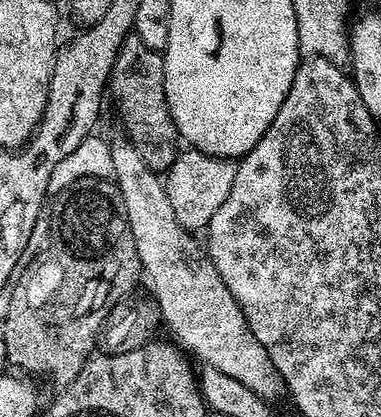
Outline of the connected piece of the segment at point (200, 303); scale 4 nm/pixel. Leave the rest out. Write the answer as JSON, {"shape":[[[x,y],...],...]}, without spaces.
{"shape":[[[112,138],[110,144],[113,157],[113,179],[119,184],[119,192],[125,201],[125,209],[131,222],[133,238],[140,257],[142,274],[145,276],[145,281],[147,277],[147,283],[151,286],[150,294],[159,304],[162,322],[175,334],[174,342],[184,352],[192,351],[200,359],[200,364],[225,373],[225,377],[234,377],[236,381],[241,381],[241,385],[245,385],[245,389],[253,389],[255,395],[260,395],[262,399],[268,401],[274,401],[279,394],[284,394],[285,391],[285,384],[279,375],[279,370],[273,365],[261,341],[257,341],[257,337],[249,329],[247,318],[243,316],[243,310],[237,305],[233,293],[229,293],[225,281],[221,281],[204,244],[200,240],[198,243],[195,240],[198,238],[192,232],[184,229],[181,221],[177,221],[173,213],[173,205],[169,205],[164,180],[156,171],[149,169],[149,165],[145,165],[145,157],[141,157],[141,153],[132,145],[130,139]]]}

